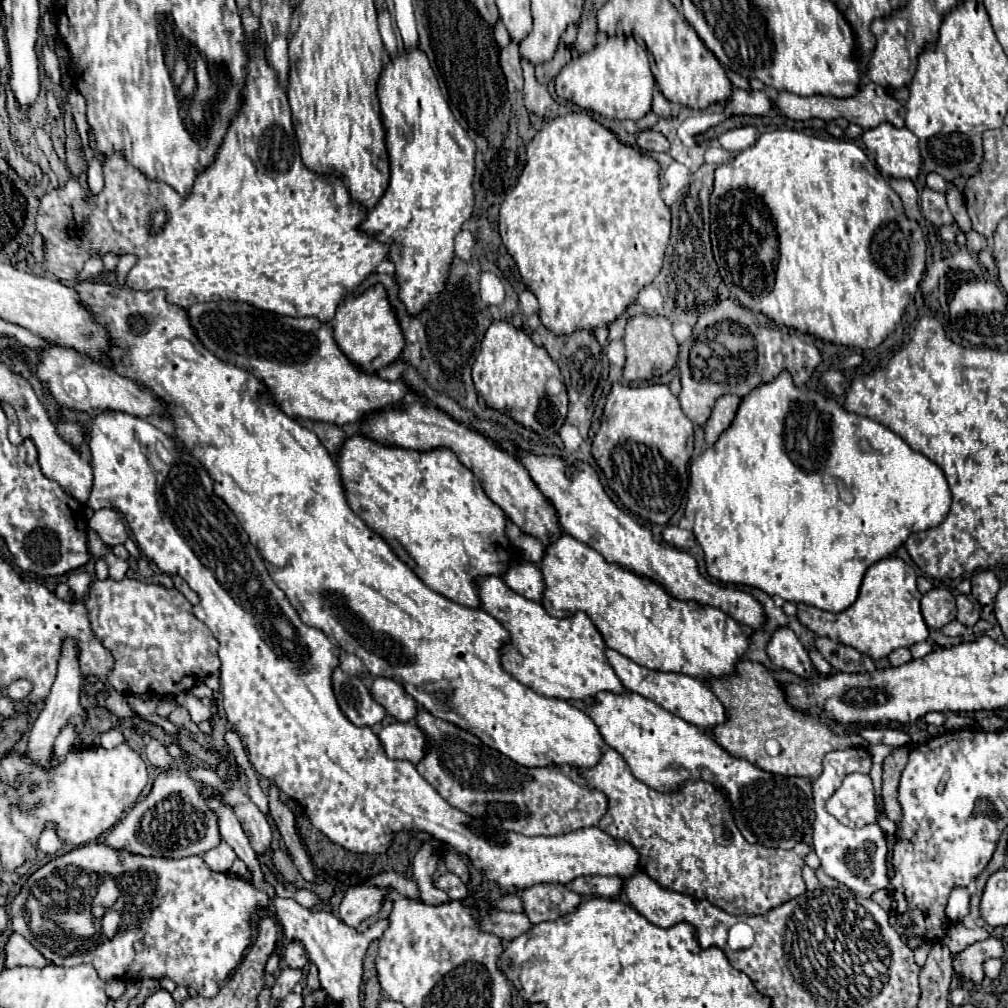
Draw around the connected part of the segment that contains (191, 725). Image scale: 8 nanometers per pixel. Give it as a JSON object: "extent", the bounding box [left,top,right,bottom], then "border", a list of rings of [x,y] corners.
{"extent":[171,706,199,734],"border":[[[179,706],[179,708],[171,714],[171,722],[173,722],[177,728],[187,728],[187,730],[189,730],[189,732],[193,732],[193,734],[197,734],[197,732],[199,732],[197,724],[191,720],[189,712],[187,712],[183,706]]]}

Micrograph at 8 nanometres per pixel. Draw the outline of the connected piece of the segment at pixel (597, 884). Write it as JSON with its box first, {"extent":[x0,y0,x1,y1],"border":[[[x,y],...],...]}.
{"extent":[565,876,623,898],"border":[[[581,876],[565,886],[577,894],[583,894],[583,896],[619,898],[621,882],[623,880],[619,876]]]}

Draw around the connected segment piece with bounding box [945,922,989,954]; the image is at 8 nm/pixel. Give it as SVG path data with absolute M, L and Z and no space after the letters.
M959 922L951 924L949 928L951 928L951 932L945 934L945 944L949 946L949 950L953 954L963 952L967 946L971 946L971 944L975 944L975 942L979 942L979 940L983 940L983 938L989 936L983 928L979 928L979 932L961 932L963 926Z

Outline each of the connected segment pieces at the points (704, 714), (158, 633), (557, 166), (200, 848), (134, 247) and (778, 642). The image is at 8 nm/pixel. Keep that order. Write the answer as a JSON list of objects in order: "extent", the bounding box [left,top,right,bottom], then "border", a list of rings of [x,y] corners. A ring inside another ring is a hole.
[{"extent":[605,648,725,728],"border":[[[605,648],[605,656],[607,662],[611,664],[611,668],[615,670],[617,678],[621,680],[621,684],[629,690],[629,692],[637,692],[649,700],[653,700],[655,704],[659,704],[661,708],[669,710],[671,714],[683,718],[685,722],[699,726],[699,728],[711,728],[713,724],[719,724],[725,720],[725,708],[723,704],[717,700],[717,696],[713,696],[713,692],[709,690],[707,682],[695,680],[693,676],[687,674],[679,674],[679,672],[659,672],[659,670],[649,670],[645,666],[639,666],[637,662],[625,658],[623,654],[619,654],[613,648]]]},{"extent":[85,580,219,696],"border":[[[93,580],[89,596],[85,600],[89,612],[89,624],[95,638],[113,654],[113,668],[107,674],[107,684],[121,690],[127,696],[137,696],[151,692],[155,696],[177,696],[191,690],[195,684],[203,682],[209,674],[219,672],[217,640],[205,628],[201,620],[195,618],[191,602],[177,590],[159,584],[145,584],[139,580]]]},{"extent":[498,112,671,334],"border":[[[569,112],[565,116],[553,118],[541,128],[535,138],[527,144],[527,166],[523,168],[517,186],[505,196],[501,204],[498,217],[498,230],[503,238],[503,244],[507,246],[509,254],[513,256],[523,282],[539,300],[539,316],[541,322],[551,328],[557,334],[569,334],[577,328],[597,328],[601,324],[611,324],[619,314],[625,312],[629,304],[635,302],[637,292],[651,284],[655,276],[661,272],[663,266],[663,256],[669,244],[669,232],[671,232],[671,210],[663,202],[661,192],[659,192],[659,162],[647,154],[643,154],[637,148],[631,148],[629,144],[623,144],[619,136],[597,122],[591,114],[587,112]]]},{"extent":[105,768,221,858],"border":[[[169,768],[163,770],[151,792],[137,802],[129,814],[125,814],[105,836],[105,844],[111,848],[125,848],[143,856],[165,856],[165,858],[185,858],[193,854],[205,854],[221,842],[219,818],[207,806],[207,800],[187,772]]]},{"extent":[37,40,389,322],"border":[[[247,40],[247,52],[249,72],[239,110],[229,124],[213,164],[195,178],[187,198],[179,196],[165,182],[149,180],[119,152],[103,160],[105,188],[93,196],[91,202],[85,202],[85,190],[77,182],[67,182],[65,188],[51,190],[41,198],[37,232],[41,232],[47,242],[45,260],[51,274],[63,282],[73,282],[83,262],[95,250],[99,250],[101,256],[111,250],[117,254],[131,252],[137,256],[137,264],[127,276],[127,286],[135,290],[165,288],[167,300],[177,306],[189,308],[197,302],[229,298],[283,316],[317,316],[321,322],[333,320],[339,302],[375,272],[379,262],[387,258],[389,246],[361,232],[361,222],[367,218],[369,210],[353,202],[343,182],[331,184],[329,176],[311,172],[303,166],[291,124],[287,92],[279,84],[265,48],[259,42]],[[231,136],[235,136],[235,144],[229,144]]]},{"extent":[765,626,815,678],"border":[[[787,626],[777,628],[773,632],[769,644],[765,646],[765,652],[775,666],[785,668],[801,678],[809,678],[815,672],[815,668],[807,656],[807,650],[801,646],[795,632]]]}]

